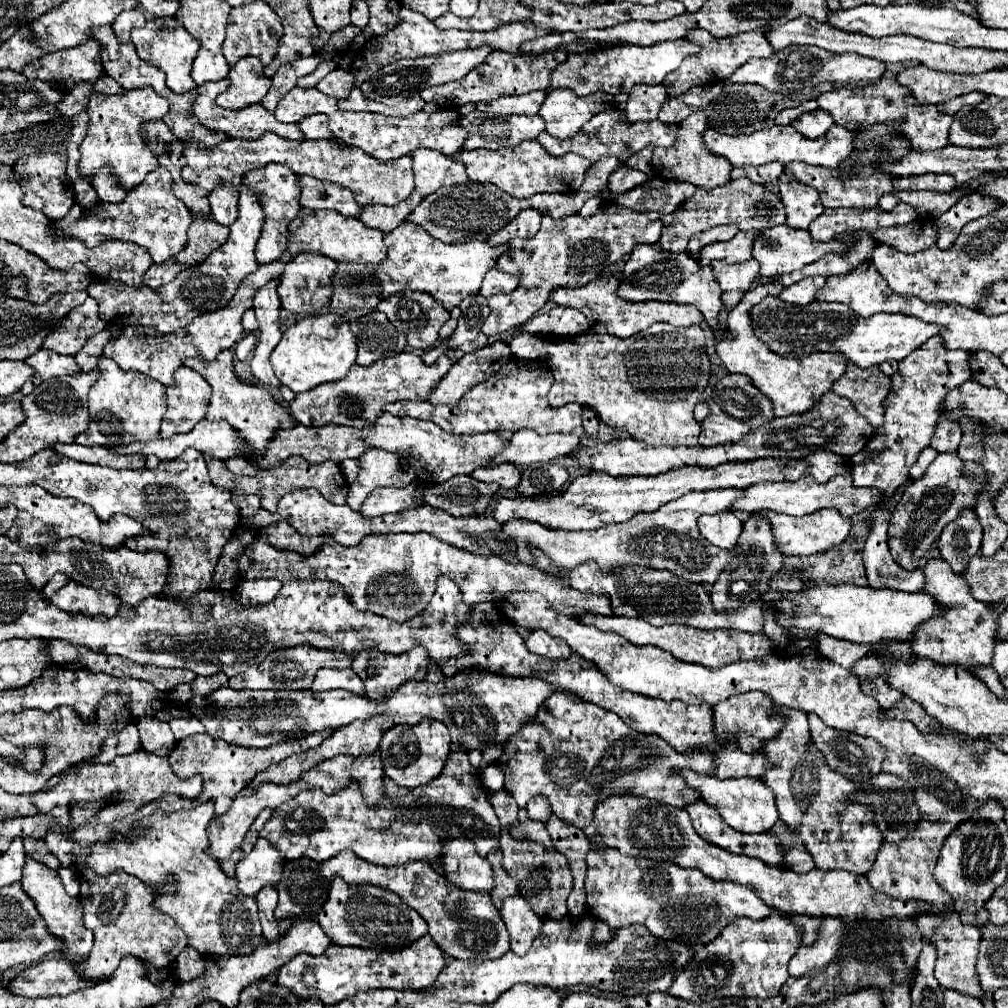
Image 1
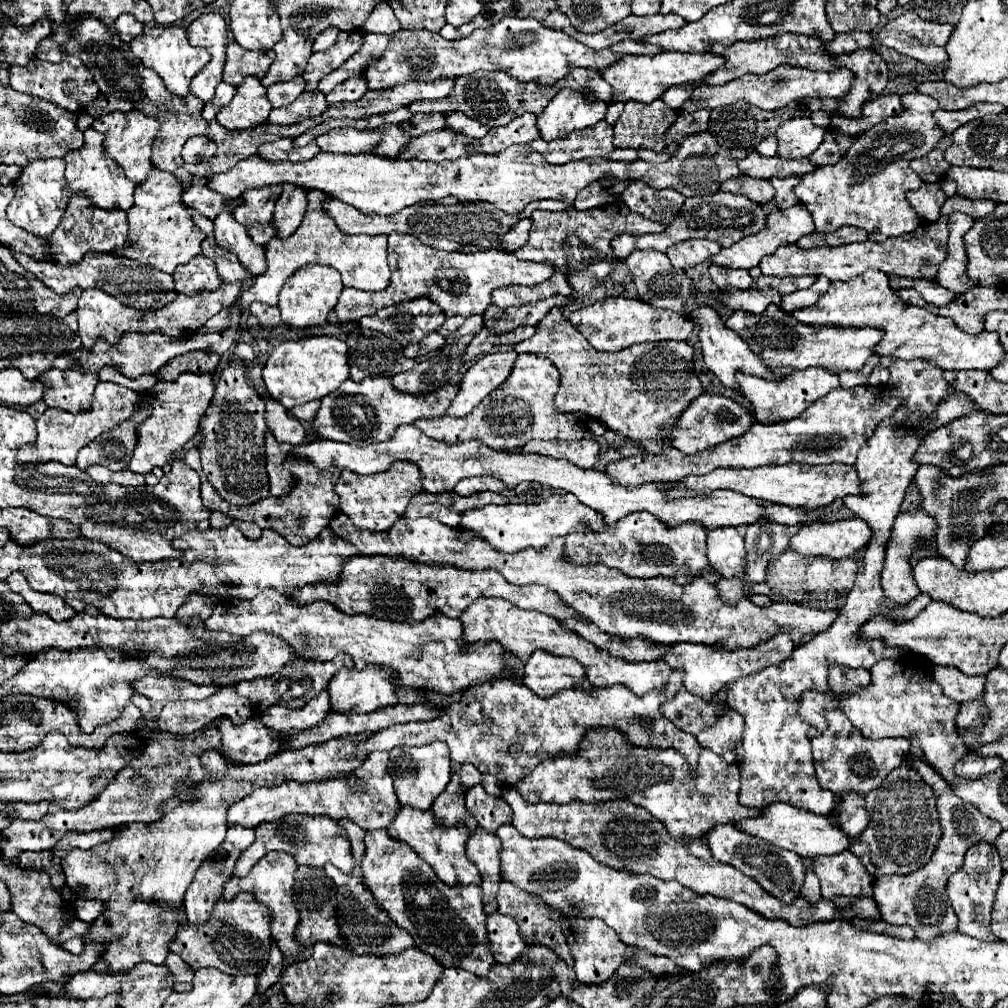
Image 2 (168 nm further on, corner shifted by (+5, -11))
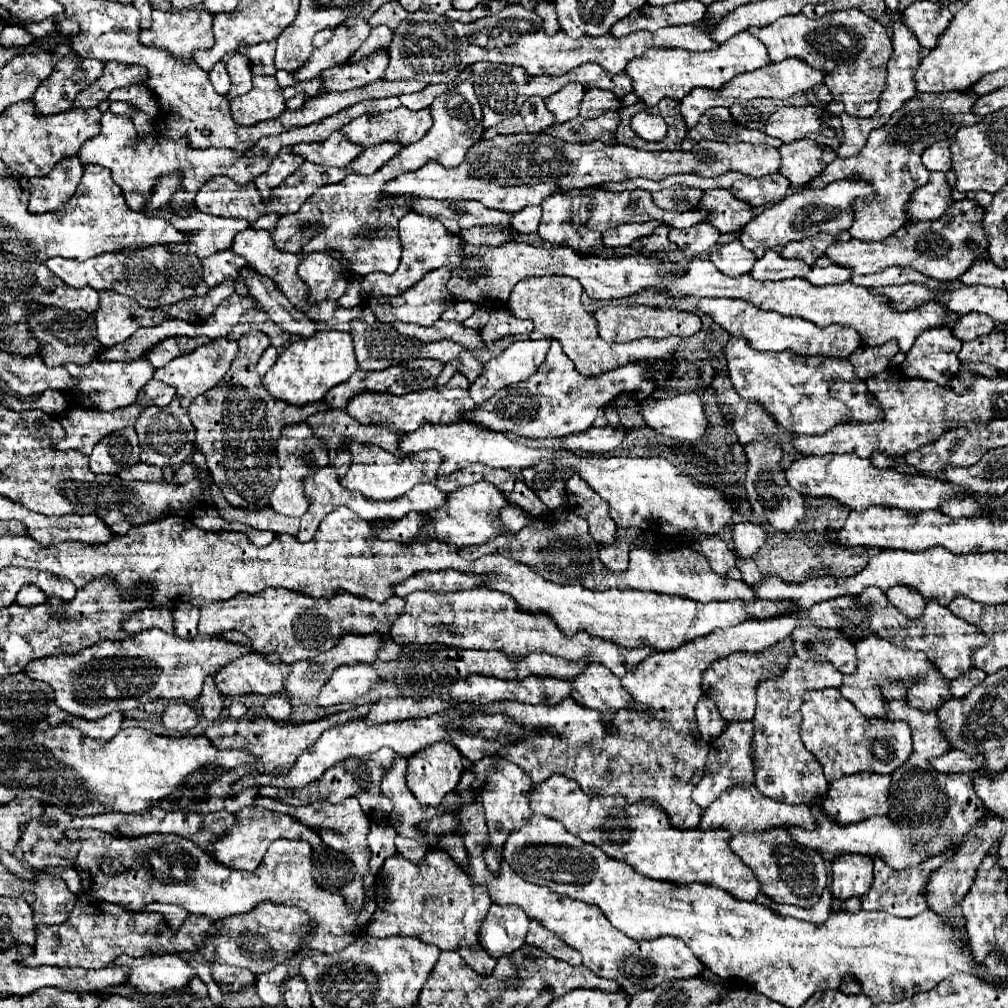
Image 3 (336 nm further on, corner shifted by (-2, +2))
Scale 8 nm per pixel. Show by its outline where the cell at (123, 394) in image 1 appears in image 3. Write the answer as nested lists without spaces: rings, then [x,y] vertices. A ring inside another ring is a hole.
[[[126,427],[122,431],[104,437],[94,447],[90,455],[90,469],[94,473],[118,475],[122,467],[130,467],[138,463],[138,457],[140,457],[140,445],[136,431],[132,427]]]

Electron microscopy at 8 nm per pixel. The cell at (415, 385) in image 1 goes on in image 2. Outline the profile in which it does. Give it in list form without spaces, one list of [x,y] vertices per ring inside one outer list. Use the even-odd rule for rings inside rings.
[[[391,376],[363,378],[361,382],[353,382],[349,378],[335,392],[331,392],[331,396],[325,396],[321,400],[319,412],[315,414],[315,420],[311,420],[311,426],[313,432],[321,438],[347,442],[355,446],[367,446],[389,440],[395,428],[401,424],[411,424],[417,418],[445,416],[445,410],[455,398],[455,392],[457,390],[451,384],[447,384],[435,392],[411,396],[409,392],[395,392],[395,388],[391,388]]]

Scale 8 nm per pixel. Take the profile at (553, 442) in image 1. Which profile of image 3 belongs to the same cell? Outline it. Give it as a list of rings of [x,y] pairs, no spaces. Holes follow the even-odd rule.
[[[590,427],[584,433],[574,433],[564,437],[564,445],[568,449],[584,449],[584,451],[614,451],[628,437],[628,429],[624,427]]]

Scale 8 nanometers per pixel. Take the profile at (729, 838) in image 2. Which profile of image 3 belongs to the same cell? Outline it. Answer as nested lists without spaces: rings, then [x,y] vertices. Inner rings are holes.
[[[786,829],[738,833],[730,839],[730,847],[754,871],[756,879],[760,881],[760,891],[776,903],[810,909],[814,903],[818,903],[828,885],[828,867],[822,855],[800,843],[794,843]]]

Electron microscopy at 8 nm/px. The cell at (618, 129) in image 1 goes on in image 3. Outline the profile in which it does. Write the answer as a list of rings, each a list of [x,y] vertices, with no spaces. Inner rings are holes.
[[[606,111],[598,119],[582,119],[574,117],[566,123],[554,123],[546,129],[548,135],[556,139],[564,139],[568,143],[590,143],[590,141],[602,141],[602,143],[616,143],[614,133],[620,123],[620,117],[616,111]]]

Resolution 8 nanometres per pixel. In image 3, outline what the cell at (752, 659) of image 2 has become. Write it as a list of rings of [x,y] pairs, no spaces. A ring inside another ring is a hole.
[[[784,639],[784,641],[776,643],[774,647],[764,649],[760,653],[734,653],[726,659],[714,661],[702,677],[704,695],[716,703],[716,707],[720,709],[720,713],[726,721],[730,721],[730,723],[732,721],[750,721],[750,719],[754,719],[758,683],[762,679],[774,679],[774,675],[782,675],[792,653],[794,653],[792,639]],[[776,663],[778,663],[778,667],[772,667]]]

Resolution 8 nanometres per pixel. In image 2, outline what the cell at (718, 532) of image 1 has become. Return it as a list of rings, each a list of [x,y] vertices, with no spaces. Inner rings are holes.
[[[713,528],[707,532],[707,558],[721,576],[743,576],[745,546],[735,528]]]

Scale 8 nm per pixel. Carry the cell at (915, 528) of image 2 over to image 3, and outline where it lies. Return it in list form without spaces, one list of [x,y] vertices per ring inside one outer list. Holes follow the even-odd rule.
[[[892,587],[886,597],[898,611],[902,611],[902,615],[910,615],[910,619],[918,619],[918,615],[922,615],[922,607],[926,607],[922,595],[910,587]]]

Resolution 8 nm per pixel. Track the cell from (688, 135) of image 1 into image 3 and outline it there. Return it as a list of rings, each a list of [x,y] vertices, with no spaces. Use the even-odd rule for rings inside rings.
[[[518,133],[498,135],[490,141],[478,141],[458,167],[446,169],[430,161],[422,169],[400,175],[390,181],[388,195],[416,195],[430,199],[476,199],[484,207],[516,213],[528,205],[540,205],[546,195],[566,193],[572,189],[598,187],[612,181],[624,181],[634,177],[664,179],[668,175],[692,173],[700,177],[718,177],[728,171],[738,171],[750,177],[764,177],[778,171],[780,153],[768,145],[748,143],[716,143],[700,141],[692,151],[640,151],[626,145],[606,143],[566,143],[546,133]]]

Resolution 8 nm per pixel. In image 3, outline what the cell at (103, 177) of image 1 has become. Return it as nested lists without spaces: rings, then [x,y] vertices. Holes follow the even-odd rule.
[[[388,97],[388,99],[378,99],[378,101],[362,101],[358,105],[352,105],[350,109],[338,111],[338,115],[322,119],[320,123],[312,123],[308,127],[296,127],[296,129],[290,129],[290,131],[270,137],[270,139],[262,137],[250,151],[230,151],[224,147],[222,149],[214,149],[214,147],[194,149],[194,147],[190,147],[188,139],[172,141],[172,139],[166,139],[158,131],[154,131],[154,135],[142,135],[142,139],[138,139],[138,131],[132,123],[130,115],[114,115],[108,111],[102,115],[100,135],[94,139],[88,139],[82,145],[80,161],[84,165],[96,163],[96,165],[110,169],[112,179],[120,185],[126,205],[132,211],[142,211],[142,207],[146,207],[150,191],[154,189],[154,183],[158,183],[158,175],[170,175],[170,171],[182,171],[182,191],[178,191],[178,195],[174,195],[174,207],[184,207],[184,203],[192,203],[192,207],[196,209],[194,195],[198,193],[198,187],[202,187],[202,183],[206,183],[206,179],[226,175],[226,177],[234,179],[238,185],[250,183],[256,179],[258,173],[268,169],[268,163],[274,159],[274,155],[280,151],[280,147],[298,145],[298,143],[320,143],[320,141],[328,139],[334,131],[340,131],[342,125],[350,123],[358,115],[384,113],[384,111],[392,111],[396,107],[400,107],[398,97]]]

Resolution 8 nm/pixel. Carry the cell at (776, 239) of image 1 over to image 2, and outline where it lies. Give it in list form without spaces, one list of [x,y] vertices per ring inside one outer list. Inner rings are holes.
[[[941,216],[935,224],[921,222],[915,232],[885,240],[883,244],[875,240],[865,240],[865,242],[855,242],[855,244],[837,246],[837,248],[811,248],[811,250],[803,250],[797,244],[787,244],[775,250],[771,256],[763,256],[763,260],[759,262],[759,268],[761,268],[761,274],[777,276],[777,278],[815,274],[815,276],[825,276],[829,280],[849,280],[853,276],[863,274],[869,268],[877,268],[885,274],[935,280],[937,268],[947,254],[947,236],[949,236],[947,218]]]

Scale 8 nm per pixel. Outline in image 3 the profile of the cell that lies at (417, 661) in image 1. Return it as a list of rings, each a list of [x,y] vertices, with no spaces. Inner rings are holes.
[[[354,665],[354,667],[338,667],[332,679],[322,687],[316,705],[330,707],[344,701],[354,701],[356,697],[370,691],[372,683],[376,683],[376,673],[370,665]]]

